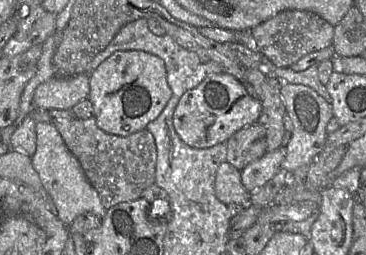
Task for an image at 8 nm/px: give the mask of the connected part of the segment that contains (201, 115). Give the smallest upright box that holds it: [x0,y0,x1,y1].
[173,72,261,149]

